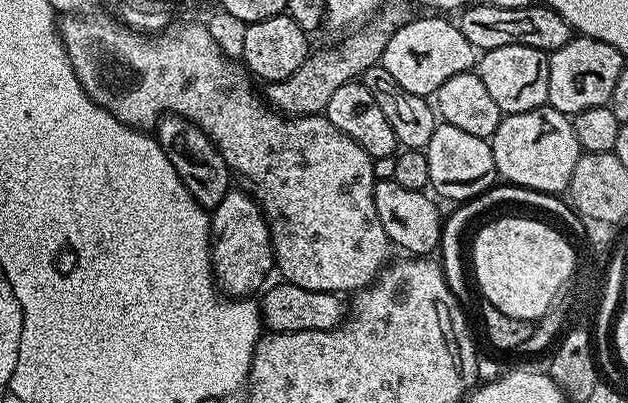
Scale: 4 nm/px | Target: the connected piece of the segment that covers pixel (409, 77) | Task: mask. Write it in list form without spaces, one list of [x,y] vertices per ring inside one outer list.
[[[446,17],[434,18],[438,19],[411,18],[410,22],[403,25],[388,41],[380,60],[381,67],[388,69],[388,73],[392,73],[392,77],[396,77],[396,81],[400,81],[400,85],[408,89],[408,93],[423,97],[433,96],[440,89],[440,85],[448,81],[448,77],[456,77],[456,73],[469,71],[476,63],[476,48],[468,41],[468,37],[464,37],[464,33],[460,33],[457,22],[450,20],[449,23],[446,20],[449,18]]]

